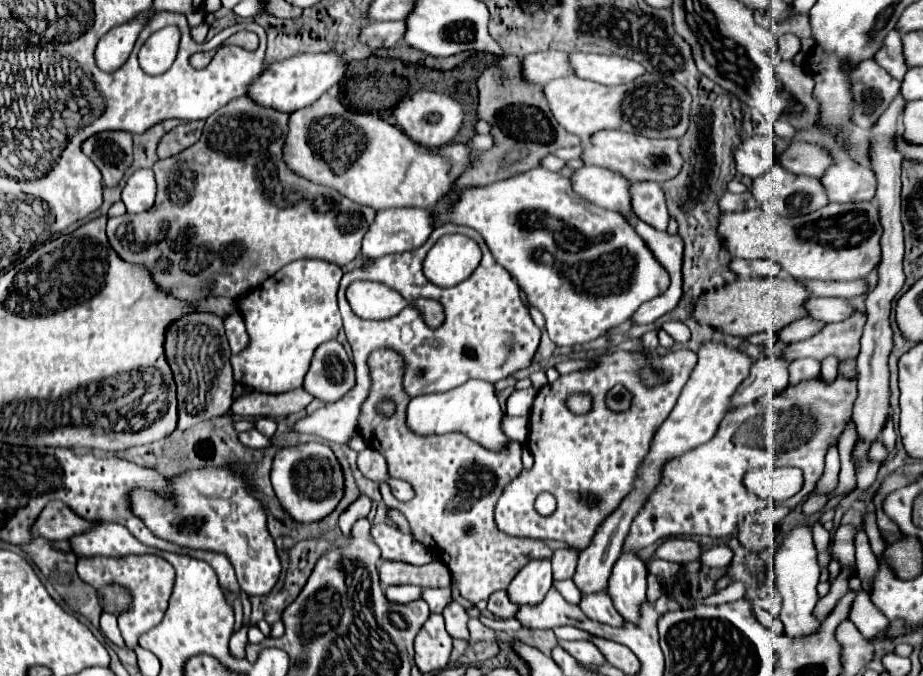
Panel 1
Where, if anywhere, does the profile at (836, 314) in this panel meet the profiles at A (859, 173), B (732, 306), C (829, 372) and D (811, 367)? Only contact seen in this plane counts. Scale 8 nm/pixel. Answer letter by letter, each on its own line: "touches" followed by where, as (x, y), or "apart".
A: apart
B: touches (806, 306)
C: apart
D: apart

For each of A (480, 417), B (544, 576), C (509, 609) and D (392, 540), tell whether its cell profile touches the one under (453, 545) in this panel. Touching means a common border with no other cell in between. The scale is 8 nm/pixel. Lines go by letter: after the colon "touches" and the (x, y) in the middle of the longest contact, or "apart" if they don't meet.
A: touches (450, 431)
B: touches (523, 567)
C: touches (496, 591)
D: touches (423, 545)

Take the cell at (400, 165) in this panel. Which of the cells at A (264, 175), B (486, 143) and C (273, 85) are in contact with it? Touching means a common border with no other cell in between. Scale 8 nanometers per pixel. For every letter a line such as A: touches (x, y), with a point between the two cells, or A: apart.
A: touches (315, 182)
B: touches (470, 147)
C: touches (308, 105)

